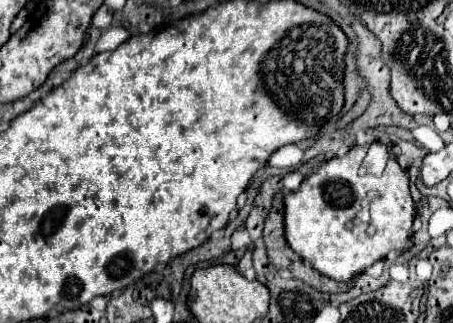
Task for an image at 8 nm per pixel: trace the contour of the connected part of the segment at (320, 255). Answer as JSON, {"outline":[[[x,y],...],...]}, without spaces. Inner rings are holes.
{"outline":[[[367,147],[349,149],[343,157],[333,157],[309,175],[301,187],[293,193],[283,195],[283,219],[285,219],[285,239],[289,247],[301,255],[313,269],[321,271],[331,279],[351,281],[363,269],[371,267],[375,261],[387,257],[393,249],[405,251],[413,245],[411,225],[415,217],[415,205],[409,193],[409,175],[399,167],[395,157],[389,157],[387,167],[381,177],[371,173],[359,173],[361,161]],[[369,191],[379,191],[379,203],[383,203],[383,215],[379,211],[377,229],[345,229],[347,223],[355,221],[361,199]]]}

